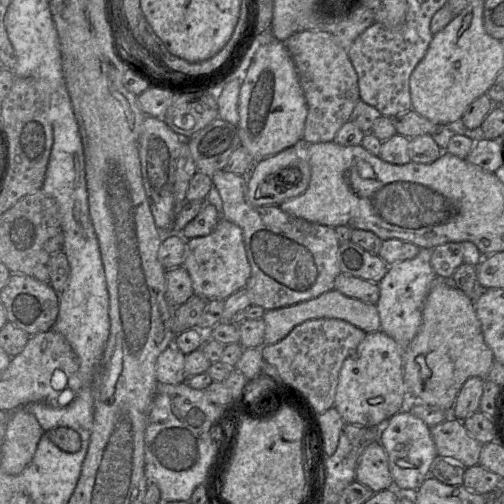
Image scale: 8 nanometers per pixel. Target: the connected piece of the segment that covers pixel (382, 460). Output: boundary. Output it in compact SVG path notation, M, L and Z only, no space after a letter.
M379 441L370 443L361 454L355 478L374 492L393 489L394 481L389 468L389 458Z

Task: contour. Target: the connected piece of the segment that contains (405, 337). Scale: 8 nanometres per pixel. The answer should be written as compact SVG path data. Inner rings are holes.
M420 248L416 257L389 265L386 274L378 282L380 295L375 305L380 317L380 330L394 339L403 350L408 347L421 327L424 302L432 282L437 277L430 264L431 253L432 249Z

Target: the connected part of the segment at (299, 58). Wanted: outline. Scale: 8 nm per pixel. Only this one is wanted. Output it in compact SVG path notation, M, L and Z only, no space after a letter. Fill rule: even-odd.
M330 29L295 33L286 40L286 47L295 63L308 107L303 139L307 143L332 142L339 129L350 121L352 112L360 100L358 75L348 56L348 51L337 43Z

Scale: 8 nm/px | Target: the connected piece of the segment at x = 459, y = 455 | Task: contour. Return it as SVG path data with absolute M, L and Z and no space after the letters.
M449 416L443 422L430 427L430 432L438 456L464 468L479 464L483 444L468 433L462 421Z

